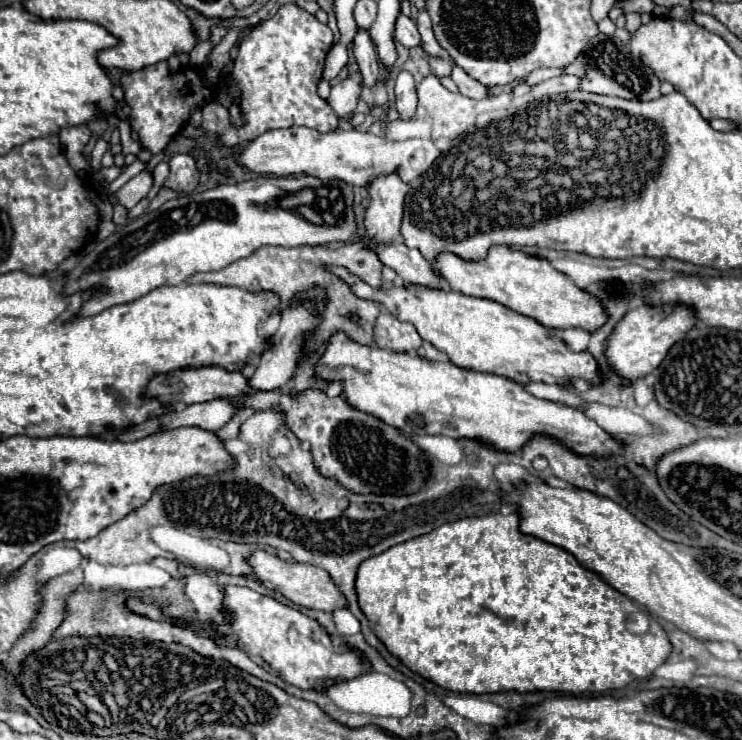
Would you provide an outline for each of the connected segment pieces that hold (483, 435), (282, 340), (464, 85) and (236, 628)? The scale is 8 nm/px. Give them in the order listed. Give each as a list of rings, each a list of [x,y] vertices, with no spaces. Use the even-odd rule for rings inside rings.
[[[336,331],[328,339],[328,347],[324,355],[320,355],[314,375],[322,381],[338,381],[342,383],[342,397],[358,411],[374,415],[384,423],[400,429],[402,433],[416,433],[416,435],[446,435],[446,437],[470,437],[470,439],[486,439],[490,447],[500,451],[520,451],[522,445],[536,433],[546,433],[560,439],[578,455],[610,455],[610,451],[618,451],[618,441],[608,435],[596,421],[588,419],[584,411],[568,407],[564,403],[554,403],[546,399],[538,399],[526,393],[518,383],[492,375],[480,373],[464,367],[456,367],[454,363],[446,361],[428,361],[418,355],[410,353],[390,353],[380,347],[368,347],[352,341],[346,333]]]
[[[292,303],[292,307],[288,307],[286,311],[282,311],[280,329],[270,339],[270,347],[262,353],[262,359],[260,359],[258,369],[248,379],[248,387],[252,391],[276,391],[276,389],[286,387],[286,383],[290,381],[290,375],[294,373],[296,361],[302,355],[302,339],[316,325],[318,325],[318,317],[316,315],[310,315],[310,311],[306,311],[306,307],[302,307],[300,303]]]
[[[452,67],[452,73],[450,73],[452,81],[458,85],[458,91],[466,97],[472,97],[472,99],[482,99],[482,97],[488,97],[486,93],[486,87],[482,83],[478,83],[476,79],[472,79],[464,69],[460,67]]]
[[[224,587],[224,607],[230,617],[230,633],[220,631],[216,623],[204,623],[200,619],[172,619],[156,603],[144,603],[138,597],[128,597],[126,607],[132,613],[148,619],[168,621],[178,627],[192,629],[196,635],[210,637],[218,645],[240,647],[254,663],[300,689],[322,689],[318,687],[318,679],[342,679],[342,675],[364,675],[366,671],[370,671],[368,661],[356,649],[350,649],[346,645],[334,647],[328,633],[320,627],[318,621],[306,617],[298,609],[282,605],[280,601],[260,595],[248,587]]]

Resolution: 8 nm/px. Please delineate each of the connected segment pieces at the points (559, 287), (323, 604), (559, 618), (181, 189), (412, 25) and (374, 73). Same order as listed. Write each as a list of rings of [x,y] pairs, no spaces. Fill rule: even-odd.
[[[490,247],[482,261],[466,261],[454,253],[442,251],[436,255],[432,269],[450,285],[450,289],[464,295],[496,301],[520,315],[532,317],[544,327],[582,327],[586,331],[594,331],[594,327],[606,323],[602,305],[592,295],[578,289],[572,279],[556,271],[546,259],[526,255],[510,247]]]
[[[252,551],[246,559],[246,563],[252,567],[256,579],[270,591],[276,591],[290,599],[292,603],[300,607],[310,607],[310,609],[320,609],[320,611],[334,611],[338,607],[346,607],[342,603],[342,595],[338,595],[338,587],[330,583],[330,575],[322,571],[320,567],[308,565],[308,563],[296,563],[296,561],[282,561],[276,555],[270,555],[266,551]]]
[[[484,515],[484,517],[472,517],[472,519],[460,519],[454,523],[446,523],[442,527],[432,529],[426,535],[414,537],[410,541],[404,541],[400,545],[394,545],[386,549],[380,555],[374,555],[358,565],[356,571],[356,593],[358,593],[358,605],[368,619],[372,631],[376,637],[386,645],[386,649],[398,657],[410,671],[418,673],[420,677],[440,685],[442,689],[456,691],[456,693],[498,693],[498,691],[560,691],[560,693],[606,693],[610,689],[622,689],[634,679],[646,679],[654,673],[656,667],[660,667],[666,657],[670,655],[670,641],[666,639],[664,629],[656,619],[650,619],[650,629],[644,635],[632,635],[626,629],[626,615],[630,615],[634,609],[640,609],[630,597],[618,593],[614,587],[604,583],[596,573],[582,567],[574,555],[564,551],[562,547],[550,545],[546,541],[540,541],[536,537],[524,535],[518,531],[518,515]]]
[[[178,153],[170,159],[170,175],[164,181],[166,189],[178,193],[192,193],[200,183],[200,171],[196,167],[196,159],[188,153]]]
[[[400,15],[398,23],[396,23],[396,39],[408,49],[418,47],[420,45],[420,33],[416,29],[416,21],[406,17],[406,15]]]
[[[360,29],[352,41],[352,53],[358,61],[358,67],[360,67],[360,73],[364,77],[364,83],[374,87],[378,83],[378,59],[376,59],[376,51],[374,51],[374,43],[368,35],[368,31]]]

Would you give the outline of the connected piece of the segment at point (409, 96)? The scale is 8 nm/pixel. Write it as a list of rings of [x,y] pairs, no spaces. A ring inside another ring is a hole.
[[[400,71],[396,77],[396,109],[402,115],[402,119],[412,119],[416,113],[418,97],[416,97],[416,85],[414,77],[408,71]]]

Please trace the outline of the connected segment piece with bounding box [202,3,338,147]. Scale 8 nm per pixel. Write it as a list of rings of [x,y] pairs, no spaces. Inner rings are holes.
[[[296,3],[282,5],[278,13],[256,25],[242,41],[240,53],[234,61],[234,79],[242,89],[240,109],[246,125],[236,129],[230,123],[224,105],[202,107],[202,129],[220,135],[224,145],[240,145],[242,141],[256,139],[270,129],[286,129],[294,125],[310,127],[320,133],[330,133],[338,127],[338,117],[332,107],[318,97],[316,85],[322,79],[324,59],[332,47],[332,31],[314,15]]]

